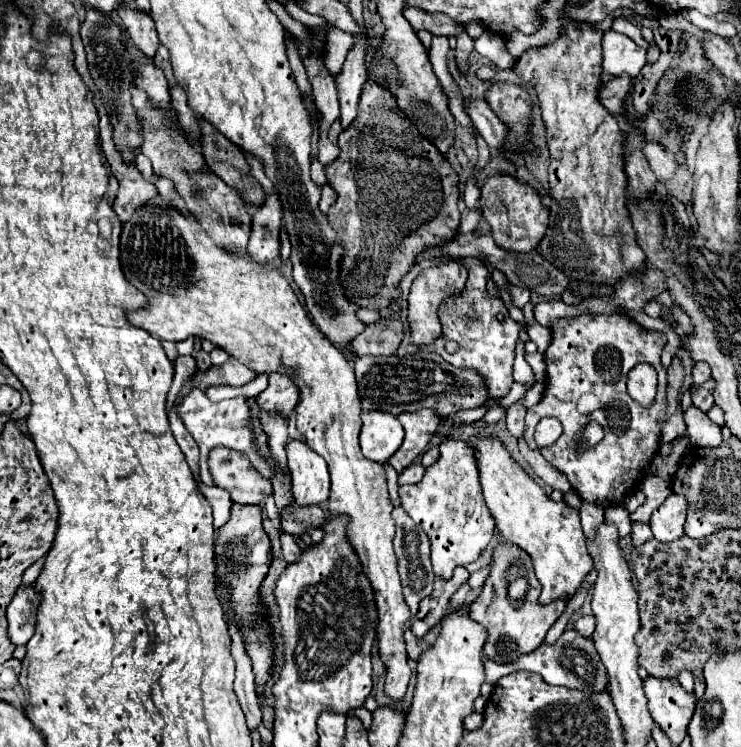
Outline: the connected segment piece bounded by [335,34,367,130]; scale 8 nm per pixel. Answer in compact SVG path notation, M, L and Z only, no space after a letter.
M359 34L355 36L355 46L347 54L347 60L343 64L341 74L335 78L337 90L339 90L339 104L341 104L341 128L349 128L357 116L357 102L361 96L361 88L367 80L365 70L365 42L367 36Z

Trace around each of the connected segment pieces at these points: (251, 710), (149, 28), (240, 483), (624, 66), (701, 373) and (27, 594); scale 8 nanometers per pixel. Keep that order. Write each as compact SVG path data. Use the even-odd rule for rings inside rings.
M229 622L229 634L233 638L231 644L231 654L237 662L237 676L235 676L235 692L239 696L239 704L247 716L247 724L251 730L257 730L261 724L261 708L259 700L253 688L253 670L251 670L251 660L245 654L245 646L241 640L241 632L235 628L235 624Z
M121 6L117 10L125 32L129 34L131 42L149 58L155 56L157 46L159 46L159 36L155 30L155 24L149 14L139 12L139 10L129 10L127 6Z
M213 448L213 452L209 452L209 470L213 476L213 484L227 490L231 494L231 500L237 504L261 504L265 496L273 494L271 482L253 468L243 452L233 452L231 448Z
M607 30L603 36L603 72L611 78L629 74L637 76L645 66L645 48L637 46L625 34Z
M697 362L695 368L693 368L693 380L695 380L695 384L703 384L709 378L711 378L711 368L705 362Z
M21 586L7 608L9 640L15 646L25 644L35 632L35 612L39 604L39 594L33 586Z

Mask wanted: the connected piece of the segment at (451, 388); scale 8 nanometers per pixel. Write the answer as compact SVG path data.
M415 352L411 356L357 356L355 376L359 386L359 398L363 410L381 410L393 416L401 412L415 412L431 408L437 416L449 416L449 412L469 410L483 406L489 400L485 382L473 370L455 368L433 352Z

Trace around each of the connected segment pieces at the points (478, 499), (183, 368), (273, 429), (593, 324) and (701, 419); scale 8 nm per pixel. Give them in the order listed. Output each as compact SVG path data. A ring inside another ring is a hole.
M447 438L439 444L439 460L425 470L419 484L399 486L399 498L405 512L417 522L431 540L433 572L439 578L453 576L457 566L465 566L479 558L495 532L493 518L485 506L477 462L473 450L463 440Z
M179 355L174 362L174 377L167 396L167 408L172 408L175 396L183 386L185 380L196 373L196 362L190 355Z
M261 412L263 428L269 436L269 448L273 452L273 458L281 468L287 470L287 456L285 456L285 444L287 444L287 420L281 416L267 416L267 412Z
M581 314L575 318L559 318L553 320L549 328L551 344L545 352L547 388L541 402L527 408L525 440L529 448L539 450L549 464L553 464L559 472L563 472L569 478L573 490L577 490L581 498L589 502L601 500L609 504L621 504L629 494L639 490L639 484L645 478L645 468L659 450L659 426L665 418L667 388L661 352L667 344L667 336L663 332L645 330L637 322L621 314ZM641 362L651 364L659 378L657 394L651 406L641 406L635 400L631 400L625 386L627 372ZM585 392L595 392L595 396L601 400L601 408L591 416L579 414L575 408L577 398ZM545 416L557 418L563 426L563 434L553 446L539 448L533 440L533 432L537 422ZM591 420L603 426L607 438L601 440L597 446L579 452L579 432Z
M693 404L683 414L687 424L687 436L693 446L717 446L721 444L721 428L713 424L707 414L703 414Z

